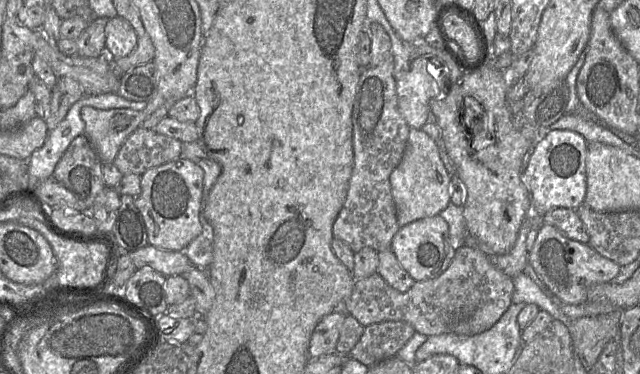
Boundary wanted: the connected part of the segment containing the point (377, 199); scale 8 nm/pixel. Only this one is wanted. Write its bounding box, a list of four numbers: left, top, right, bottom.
[333,54,410,253]

